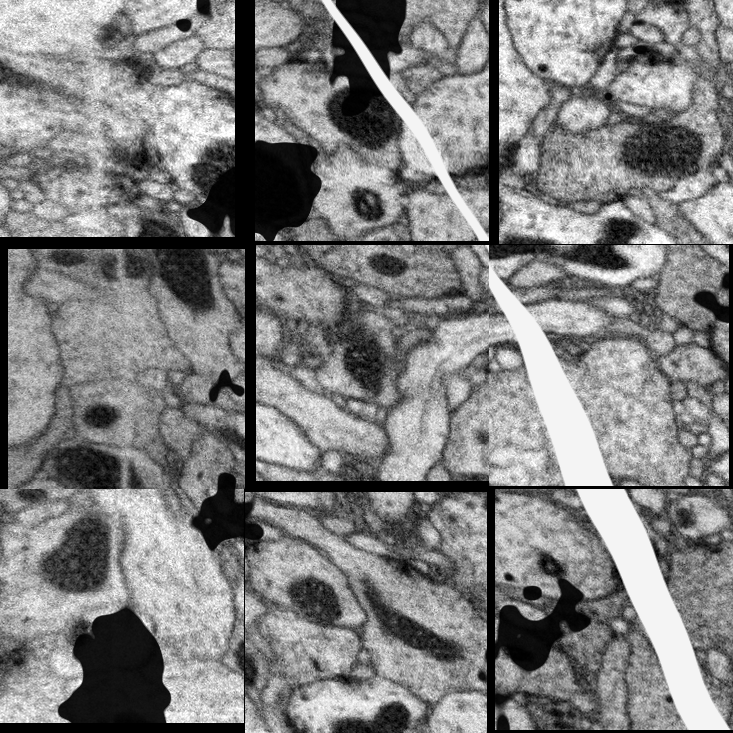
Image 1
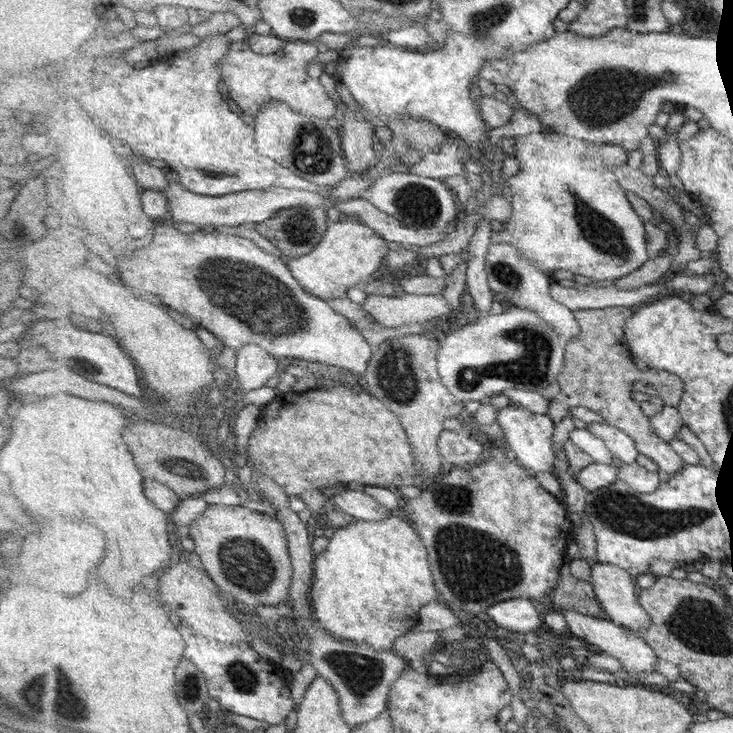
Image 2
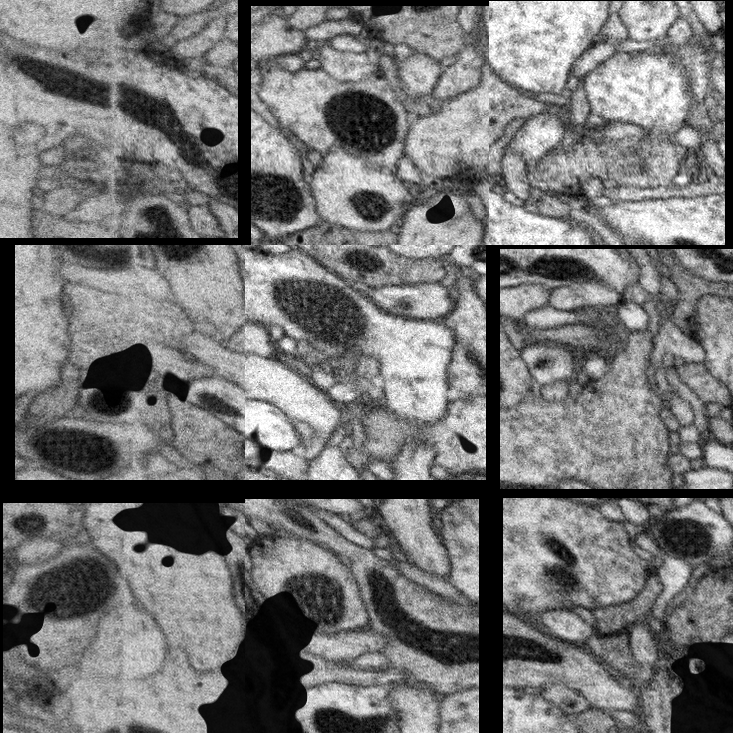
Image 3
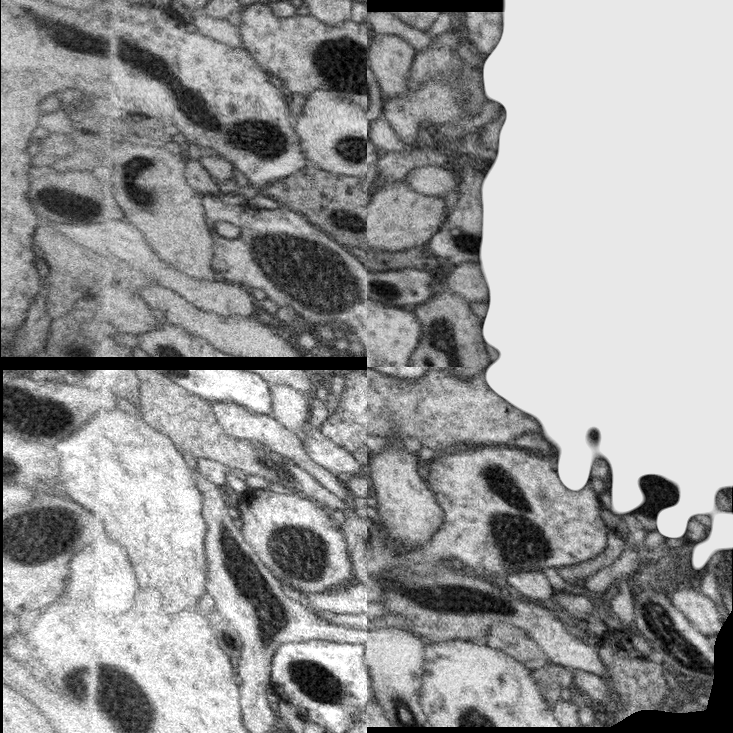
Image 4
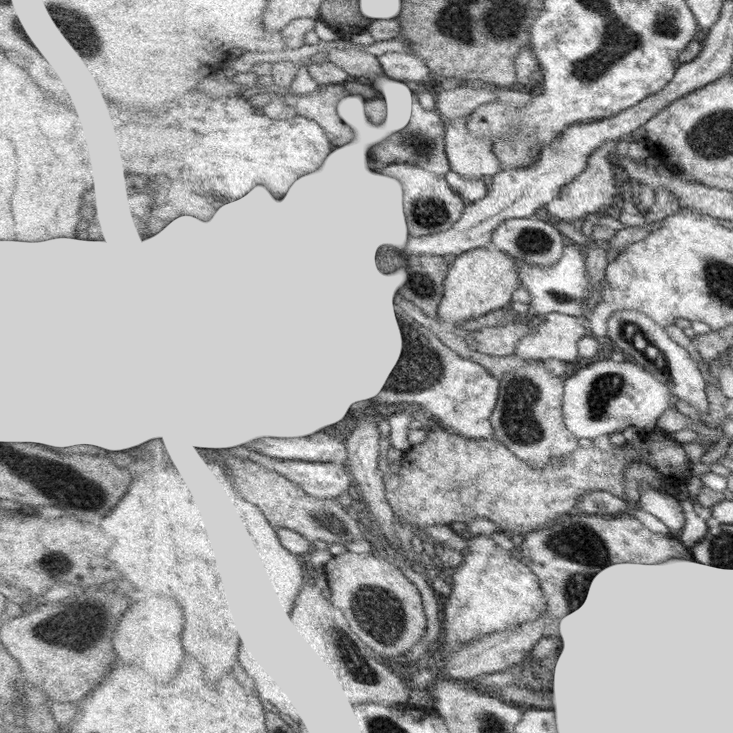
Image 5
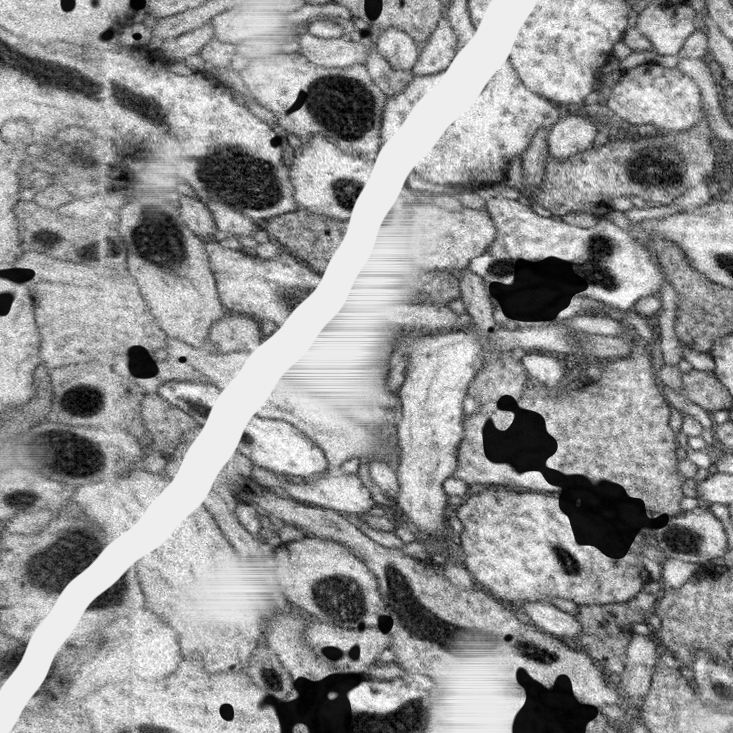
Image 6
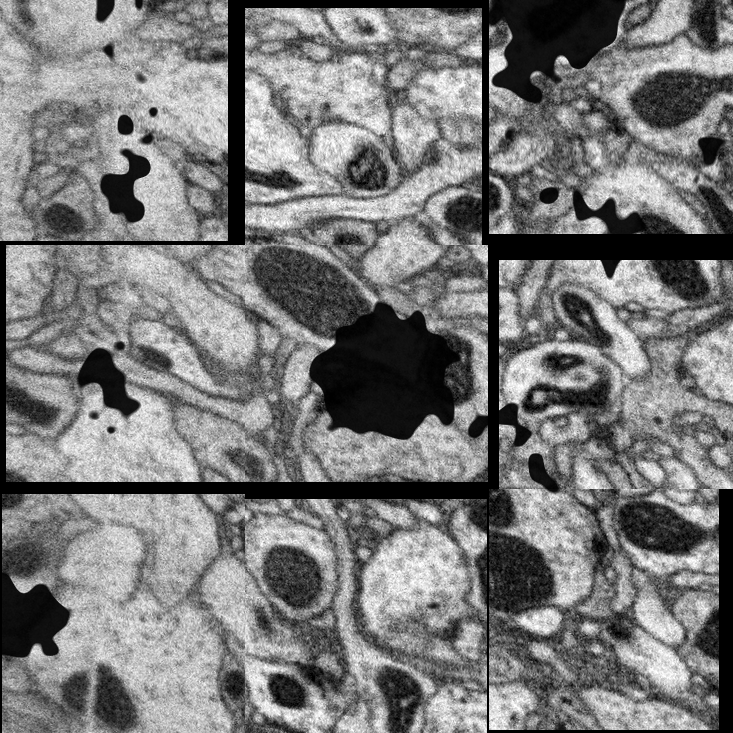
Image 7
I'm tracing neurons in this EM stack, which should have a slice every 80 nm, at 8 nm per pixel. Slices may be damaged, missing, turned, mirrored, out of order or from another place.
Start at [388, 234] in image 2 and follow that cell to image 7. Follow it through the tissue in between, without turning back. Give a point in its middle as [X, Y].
[503, 271]

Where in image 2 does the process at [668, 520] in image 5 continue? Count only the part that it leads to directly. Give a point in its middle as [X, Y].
[531, 436]

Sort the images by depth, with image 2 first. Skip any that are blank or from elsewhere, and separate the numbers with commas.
2, 7, 5, 4, 3, 6, 1

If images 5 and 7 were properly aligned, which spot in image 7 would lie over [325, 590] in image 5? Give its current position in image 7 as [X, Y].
[243, 546]

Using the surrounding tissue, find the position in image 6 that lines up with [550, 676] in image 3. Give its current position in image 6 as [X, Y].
[543, 672]

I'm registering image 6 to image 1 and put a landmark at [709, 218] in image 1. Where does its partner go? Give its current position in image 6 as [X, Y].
[704, 237]

